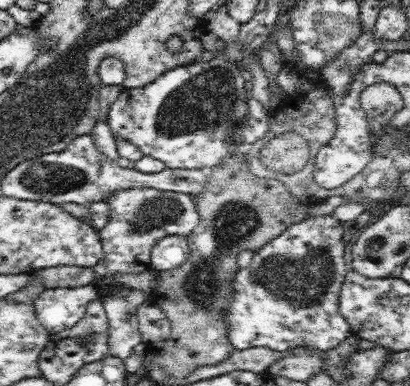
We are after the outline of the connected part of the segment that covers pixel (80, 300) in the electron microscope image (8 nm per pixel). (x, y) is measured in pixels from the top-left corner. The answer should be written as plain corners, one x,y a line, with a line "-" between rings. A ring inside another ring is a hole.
94,284
77,288
45,288
33,300
33,305
38,321
52,335
78,323
84,317
88,305
99,302
100,297

